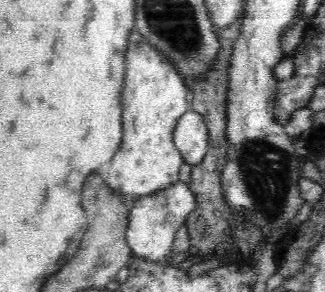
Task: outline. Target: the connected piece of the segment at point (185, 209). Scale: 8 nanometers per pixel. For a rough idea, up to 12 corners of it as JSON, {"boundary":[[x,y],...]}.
{"boundary":[[189,184],[137,197],[125,240],[161,262],[196,207]]}

